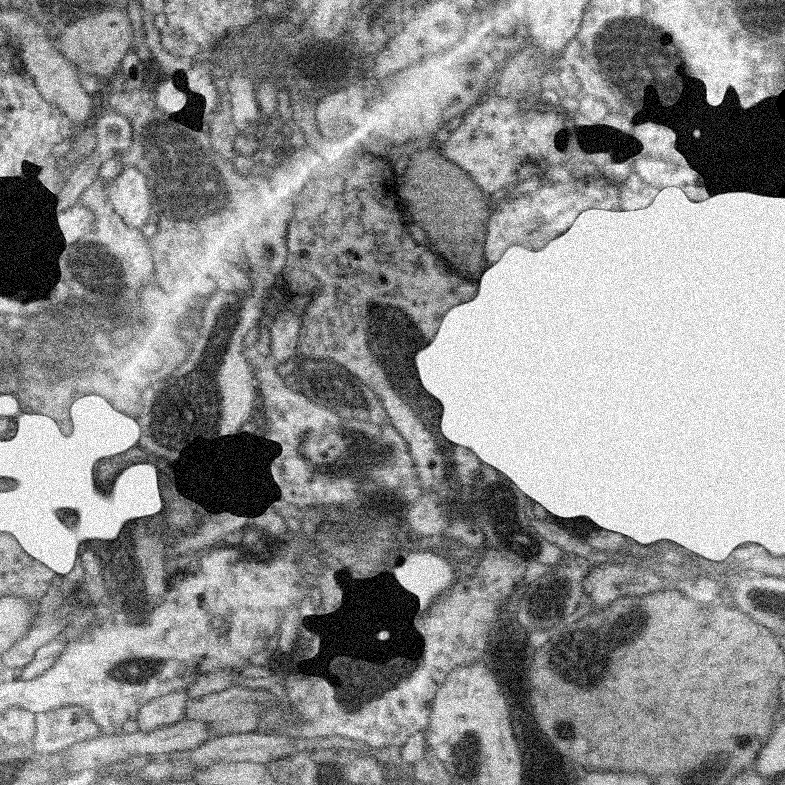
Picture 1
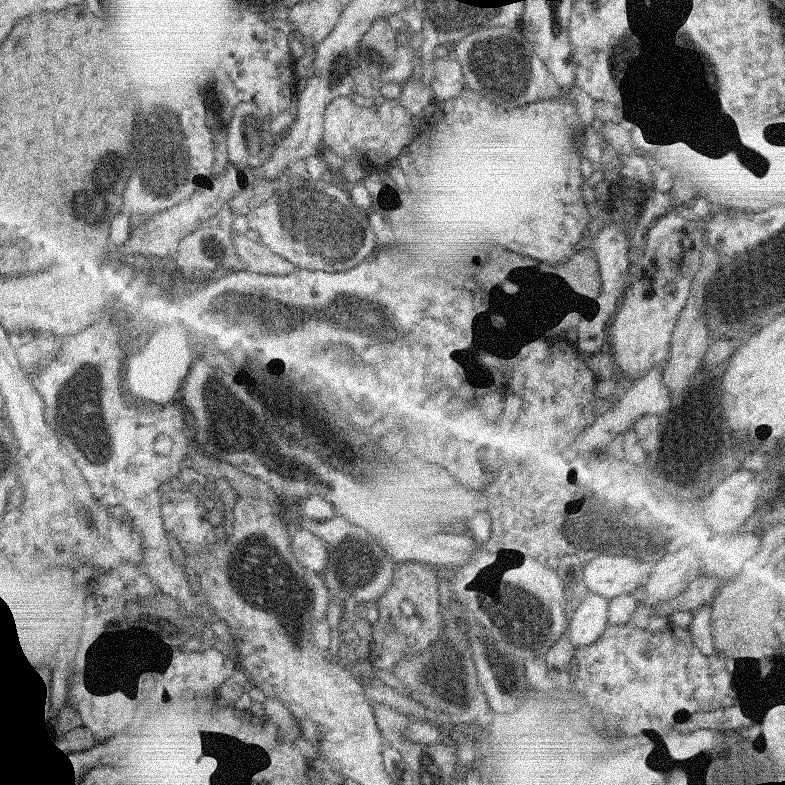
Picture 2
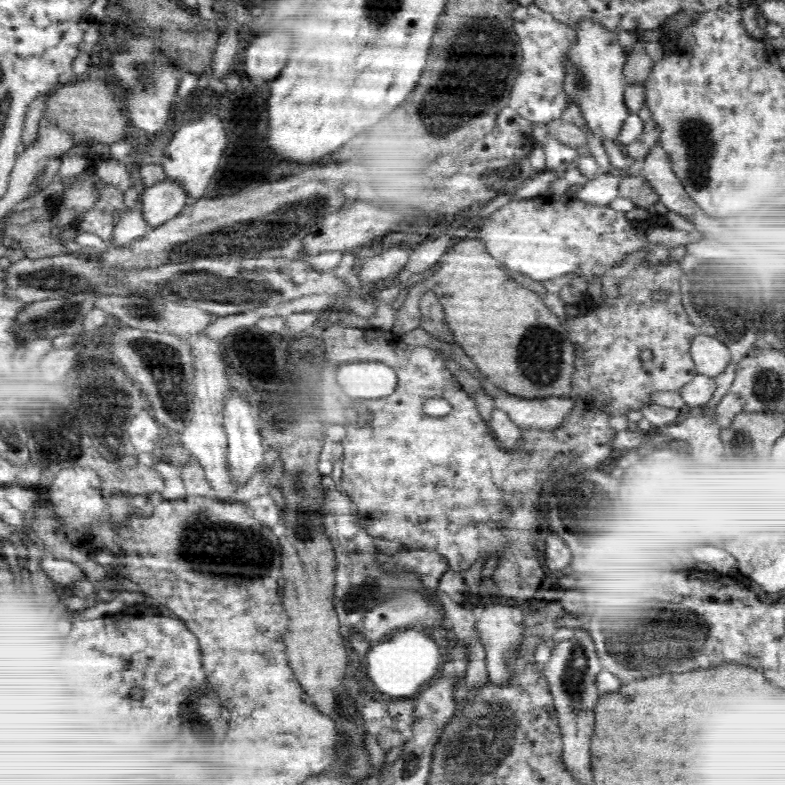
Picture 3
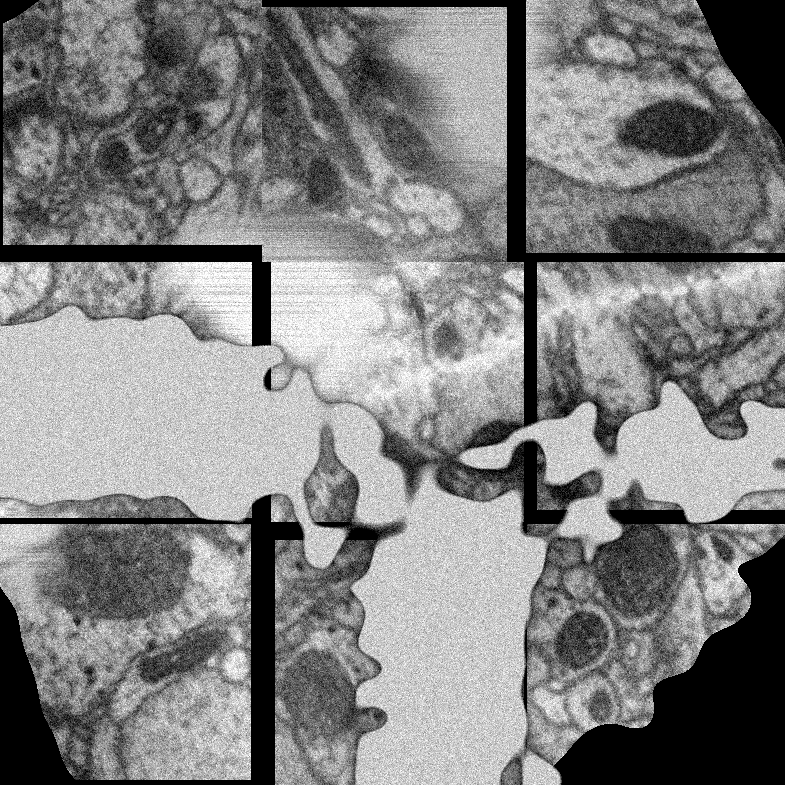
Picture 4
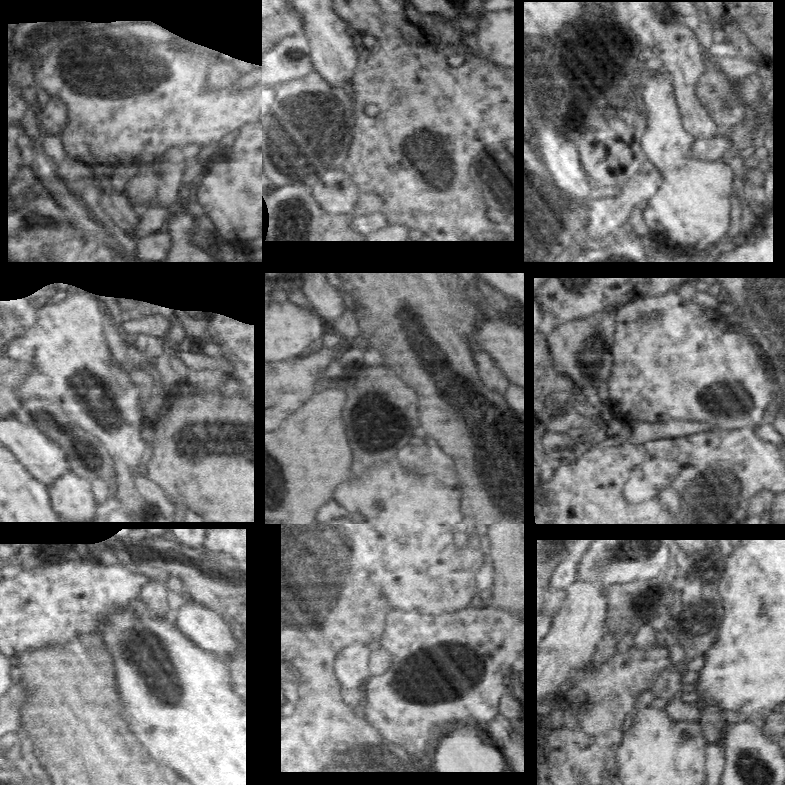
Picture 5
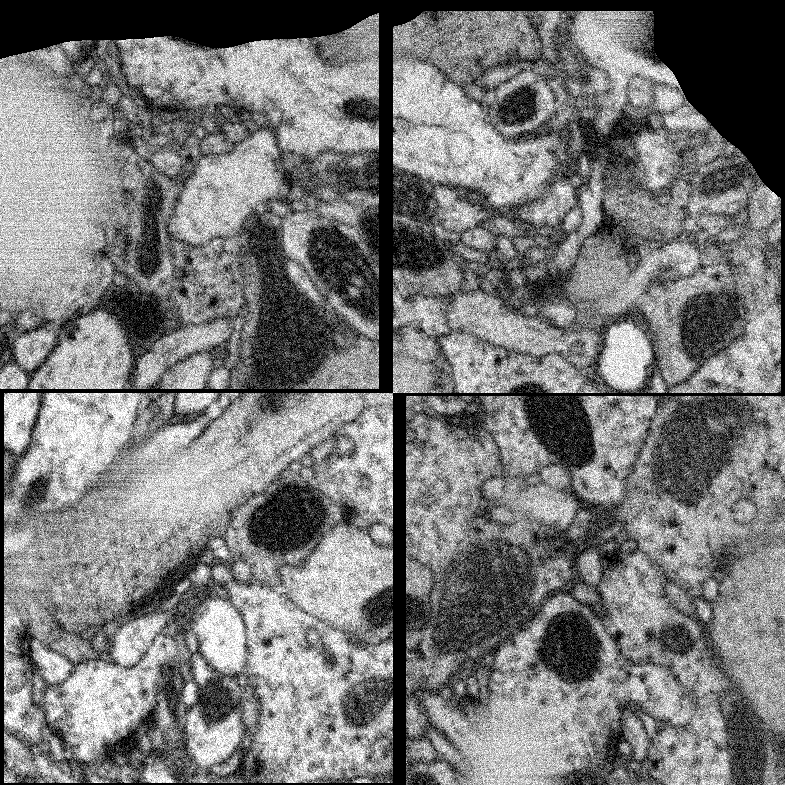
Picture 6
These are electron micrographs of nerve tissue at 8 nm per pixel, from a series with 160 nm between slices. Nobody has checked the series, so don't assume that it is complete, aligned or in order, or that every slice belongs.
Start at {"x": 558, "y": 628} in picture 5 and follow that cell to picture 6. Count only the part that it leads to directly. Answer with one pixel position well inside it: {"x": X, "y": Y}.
{"x": 487, "y": 318}

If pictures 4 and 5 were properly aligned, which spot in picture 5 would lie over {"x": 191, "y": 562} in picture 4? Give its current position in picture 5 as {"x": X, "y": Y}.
{"x": 341, "y": 751}

